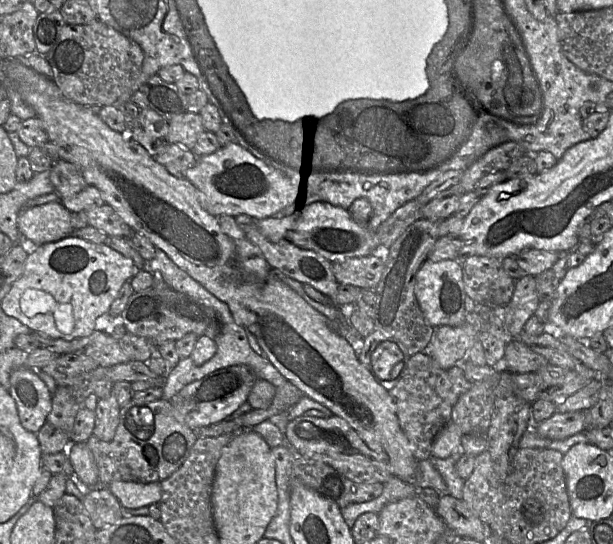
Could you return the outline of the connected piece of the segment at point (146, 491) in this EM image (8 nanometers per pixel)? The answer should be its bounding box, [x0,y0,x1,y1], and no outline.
[107,481,162,509]

